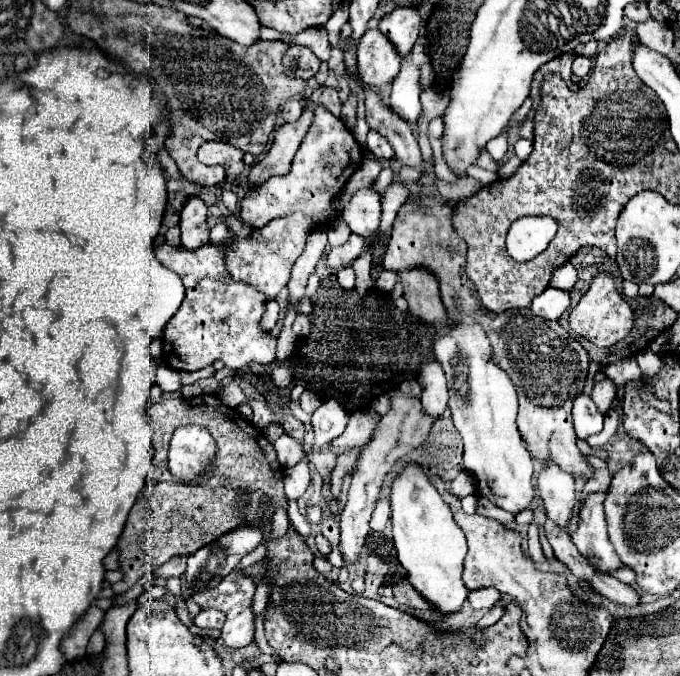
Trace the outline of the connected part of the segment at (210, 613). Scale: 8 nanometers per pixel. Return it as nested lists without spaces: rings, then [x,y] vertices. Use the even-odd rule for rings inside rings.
[[[206,608],[206,610],[200,610],[200,614],[194,618],[194,624],[200,630],[222,630],[224,620],[226,618],[224,618],[222,612],[212,610],[212,608]]]

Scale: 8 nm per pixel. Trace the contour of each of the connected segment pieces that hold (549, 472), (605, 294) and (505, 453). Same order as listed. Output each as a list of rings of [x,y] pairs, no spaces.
[[[548,466],[538,472],[538,494],[544,500],[546,516],[560,528],[566,528],[574,504],[574,478],[562,472],[558,466]]]
[[[598,272],[594,276],[592,286],[588,288],[588,292],[582,296],[578,306],[573,308],[569,315],[570,328],[578,336],[588,338],[592,344],[596,344],[600,348],[608,348],[608,346],[620,342],[622,338],[626,338],[632,330],[632,320],[634,320],[632,310],[630,310],[628,302],[618,294],[610,272]]]
[[[464,318],[460,324],[450,322],[448,332],[436,332],[434,356],[442,362],[456,430],[464,440],[464,470],[476,478],[476,494],[488,498],[498,508],[520,512],[528,508],[536,496],[532,482],[532,456],[526,450],[516,428],[518,398],[508,374],[500,370],[490,358],[490,344],[484,330],[472,320]]]

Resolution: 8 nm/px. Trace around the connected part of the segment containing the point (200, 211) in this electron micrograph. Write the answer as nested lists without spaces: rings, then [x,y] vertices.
[[[190,196],[180,212],[180,230],[182,230],[182,248],[196,250],[202,244],[208,244],[206,228],[208,206],[200,196]]]

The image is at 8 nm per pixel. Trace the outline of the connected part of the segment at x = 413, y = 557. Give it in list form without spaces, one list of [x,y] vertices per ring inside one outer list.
[[[408,462],[402,466],[390,486],[390,504],[396,552],[400,564],[408,572],[410,584],[430,600],[438,612],[448,614],[460,610],[468,596],[462,582],[462,562],[468,552],[466,536],[462,534],[462,528],[456,526],[450,506],[438,494],[422,464]]]

